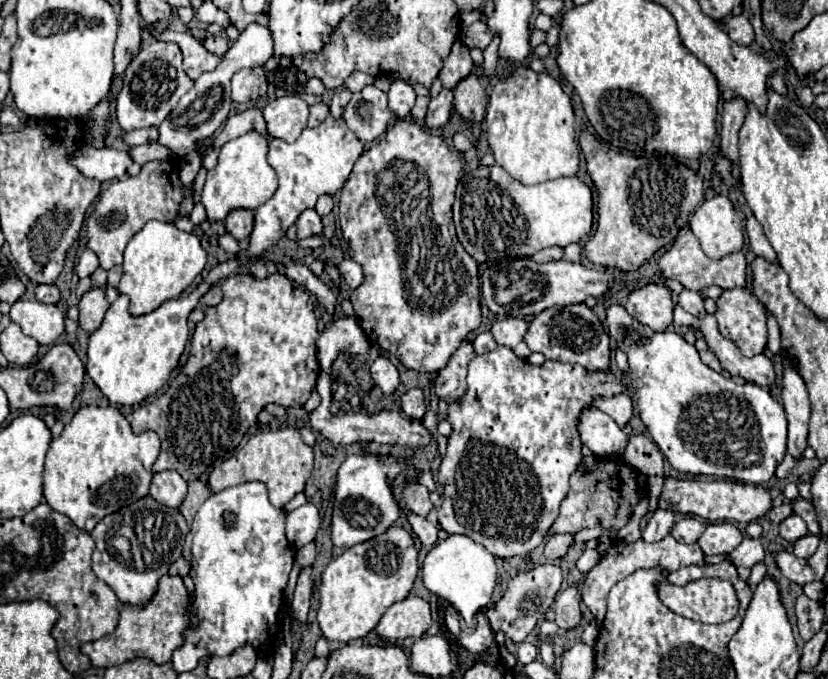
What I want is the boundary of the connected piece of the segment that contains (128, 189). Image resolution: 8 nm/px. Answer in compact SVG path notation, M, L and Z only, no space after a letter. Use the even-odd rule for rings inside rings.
M150 161L142 167L136 177L122 177L110 183L110 187L100 195L94 211L86 221L88 247L98 255L100 267L106 271L122 263L122 253L126 243L142 225L150 219L172 223L178 215L178 207L184 199L184 187L178 177L178 163L174 161Z

